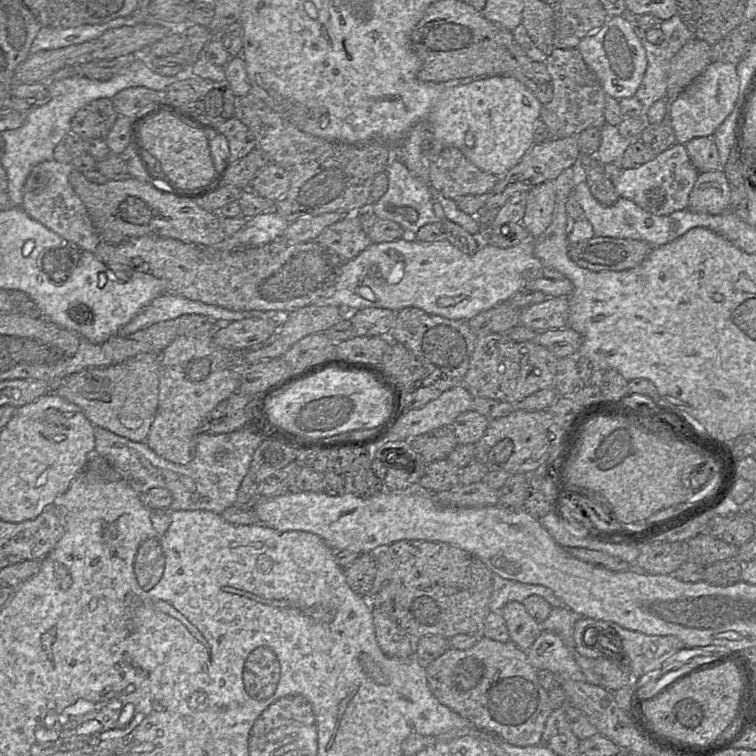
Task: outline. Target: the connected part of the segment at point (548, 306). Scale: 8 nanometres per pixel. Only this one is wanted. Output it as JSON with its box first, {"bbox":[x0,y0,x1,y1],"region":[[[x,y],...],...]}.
{"bbox":[520,296,568,331],"region":[[[560,296],[521,309],[520,325],[535,331],[546,331],[566,327],[568,318],[568,297]]]}

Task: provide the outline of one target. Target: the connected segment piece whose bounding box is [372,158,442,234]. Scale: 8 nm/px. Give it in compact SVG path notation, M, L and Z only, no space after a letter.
M392 158L386 167L388 187L384 195L372 205L372 212L382 220L398 223L405 231L416 234L418 230L428 224L441 221L433 210L432 191L429 184L410 172L398 159Z

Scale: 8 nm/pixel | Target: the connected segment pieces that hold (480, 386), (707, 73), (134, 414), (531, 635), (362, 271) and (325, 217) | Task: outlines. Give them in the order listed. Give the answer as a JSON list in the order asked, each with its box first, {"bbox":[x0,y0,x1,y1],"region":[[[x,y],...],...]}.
[{"bbox":[463,333,558,401],"region":[[[505,333],[478,336],[463,385],[474,397],[520,401],[538,390],[554,386],[558,360],[547,348],[534,341],[516,342]]]},{"bbox":[669,61,739,145],"region":[[[712,61],[675,99],[669,100],[669,118],[676,142],[685,145],[693,138],[714,134],[733,111],[738,98],[739,84],[736,65]]]},{"bbox":[54,353,159,442],"region":[[[143,353],[115,365],[86,368],[62,378],[54,393],[79,406],[94,426],[143,442],[158,408],[159,355]]]},{"bbox":[501,602,541,651],"region":[[[508,602],[501,610],[510,640],[527,651],[541,633],[540,624],[527,612],[521,602]]]},{"bbox":[318,238,544,320],"region":[[[533,238],[521,242],[510,248],[499,248],[496,246],[492,246],[490,244],[482,244],[481,247],[474,254],[466,254],[458,249],[456,246],[452,245],[447,240],[435,241],[432,243],[424,243],[419,242],[417,240],[403,240],[398,239],[392,242],[382,242],[382,243],[372,243],[365,250],[359,253],[356,257],[350,260],[346,260],[340,267],[339,275],[336,278],[335,284],[333,286],[332,293],[322,299],[318,300],[318,305],[335,305],[339,306],[342,309],[353,309],[353,310],[361,310],[363,308],[386,308],[393,310],[398,313],[398,311],[406,308],[406,307],[415,307],[422,309],[423,311],[439,315],[448,319],[453,320],[469,320],[472,317],[478,315],[479,313],[489,310],[499,304],[502,304],[509,300],[509,298],[515,294],[516,292],[525,289],[525,285],[527,280],[541,269],[544,266],[541,261],[535,257],[533,252]]]},{"bbox":[280,212,346,243],"region":[[[331,212],[319,216],[298,219],[288,226],[280,239],[288,243],[314,241],[326,227],[340,221],[345,214],[346,213]]]}]

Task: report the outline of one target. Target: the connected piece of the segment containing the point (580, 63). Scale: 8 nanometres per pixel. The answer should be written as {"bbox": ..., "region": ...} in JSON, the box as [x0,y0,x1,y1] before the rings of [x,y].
{"bbox":[540,48,607,140],"region":[[[554,48],[547,57],[546,66],[553,80],[554,91],[552,100],[542,105],[540,119],[549,129],[549,140],[579,135],[591,127],[602,129],[606,124],[604,108],[607,94],[578,48]]]}

